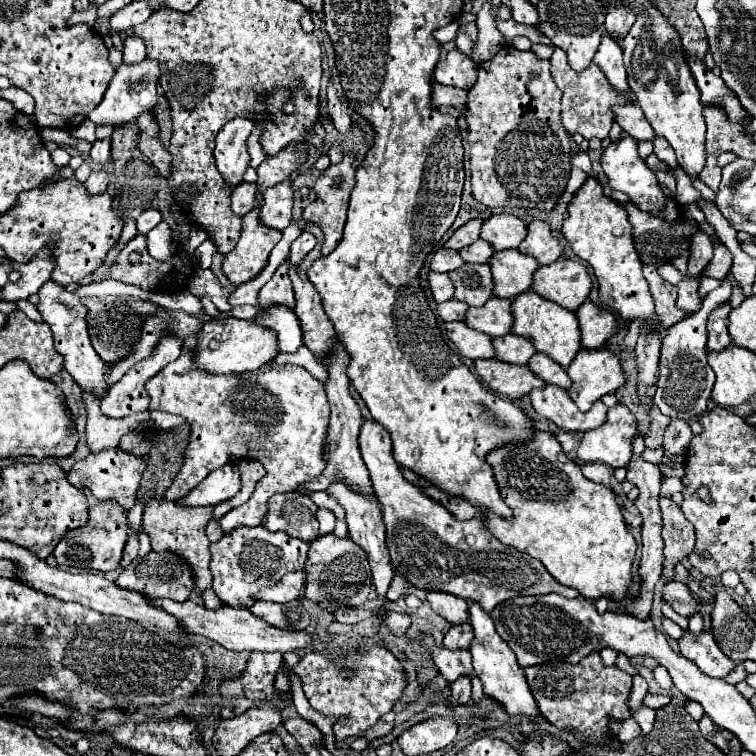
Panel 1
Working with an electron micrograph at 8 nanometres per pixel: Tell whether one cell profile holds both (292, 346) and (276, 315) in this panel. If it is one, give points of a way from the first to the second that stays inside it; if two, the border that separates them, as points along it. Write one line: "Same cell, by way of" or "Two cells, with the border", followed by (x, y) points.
Same cell, by way of (290, 331)

